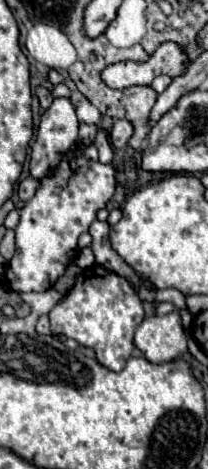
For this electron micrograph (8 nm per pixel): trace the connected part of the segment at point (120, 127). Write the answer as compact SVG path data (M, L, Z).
M125 119L115 121L115 123L113 123L113 127L111 127L111 131L109 131L111 145L113 145L115 149L125 147L125 145L127 145L127 141L129 141L129 137L131 137L131 133L133 133L133 127L131 127L131 123L129 123L129 121L125 121Z

